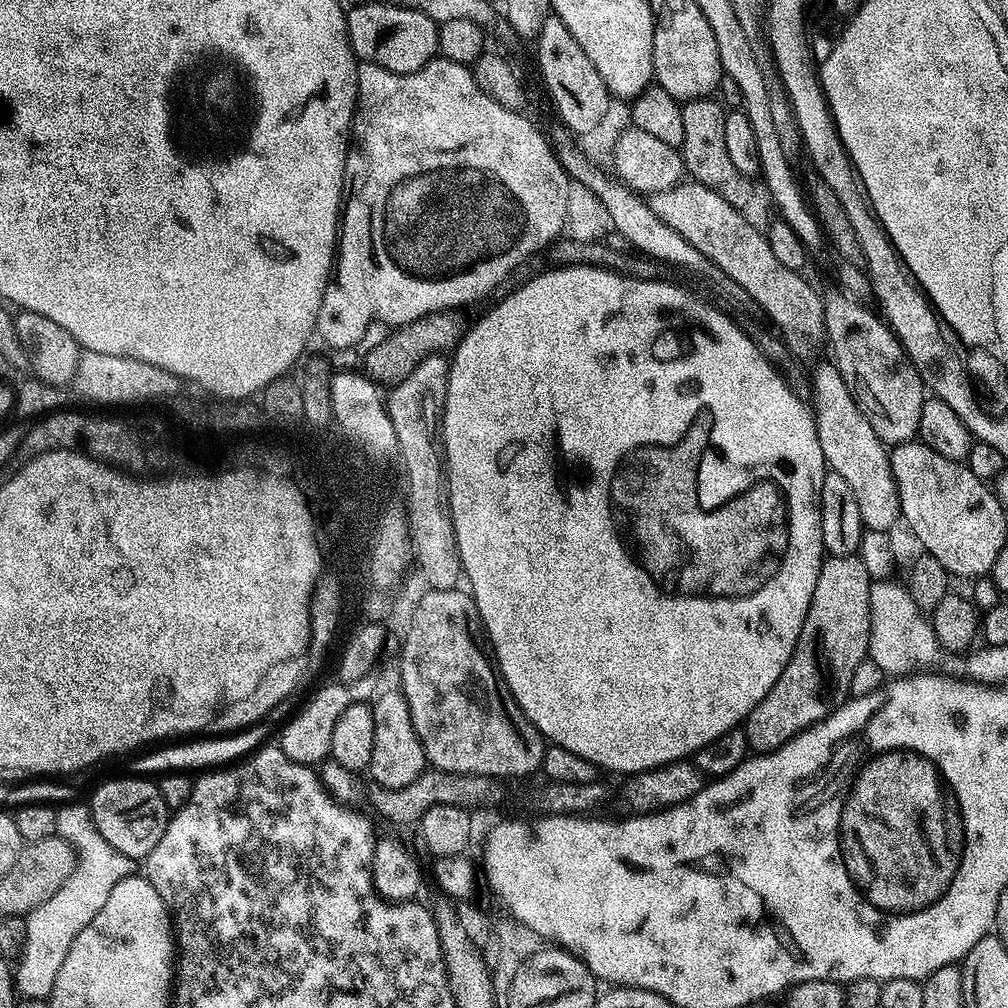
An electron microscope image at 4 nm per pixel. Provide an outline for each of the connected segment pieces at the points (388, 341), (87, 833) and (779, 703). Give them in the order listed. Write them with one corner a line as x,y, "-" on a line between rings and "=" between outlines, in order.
435,312
429,316
418,318
412,324
401,324
395,330
389,331
385,340
379,343
378,346
375,346
374,350
370,350
372,356
369,356
367,353
362,356
363,375
367,376
373,384
391,390
397,384
401,384
406,378
410,378
410,374
414,374
414,366
418,366
418,362
422,362
422,358
435,354
444,354
449,350
455,349
460,342
462,327
460,328
459,322
452,316
455,315
448,312
=
68,802
56,808
56,831
64,840
72,841
78,853
76,869
54,895
46,898
46,902
42,902
33,912
27,913
24,947
18,953
18,959
15,961
17,964
14,964
15,991
29,1000
43,1000
51,996
54,978
58,978
58,969
61,968
62,962
66,962
66,954
70,954
70,946
74,946
74,938
78,938
78,934
82,934
82,930
90,926
90,918
94,918
94,914
98,914
98,910
106,906
106,898
110,898
110,890
114,890
114,886
118,886
122,878
133,875
134,872
134,861
126,854
114,850
114,846
110,846
110,842
106,842
106,838
98,834
89,805
76,803
=
859,555
825,559
818,574
818,586
814,586
814,598
810,598
808,617
802,622
800,642
794,646
794,654
790,662
786,662
782,678
770,686
770,694
750,710
742,725
753,753
773,752
811,724
823,720
834,704
824,693
824,672
844,686
860,663
869,659
872,581
872,575
862,566

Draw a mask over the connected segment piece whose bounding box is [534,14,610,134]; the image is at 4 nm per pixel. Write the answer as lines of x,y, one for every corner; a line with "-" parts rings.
554,14
546,18
546,26
542,26
540,35
534,41
536,47
536,64
540,67
540,76
544,79
544,88
561,116
563,127
573,134
592,132
608,116
608,100
610,93
606,82
602,82
598,70
594,70
594,62
586,58
586,50
578,46
574,34
566,30
566,22
562,22

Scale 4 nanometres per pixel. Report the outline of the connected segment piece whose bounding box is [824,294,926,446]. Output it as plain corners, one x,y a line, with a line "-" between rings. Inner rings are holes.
847,294
827,297
824,300
824,331
826,344
832,347
831,359
836,368
842,374
850,394
856,400
857,406
862,410
866,422
874,426
874,434
886,446
907,444
915,441
920,435
920,423
922,422
922,406
926,399
924,379
918,374
918,370
910,362
910,358
900,345
900,339
892,333
892,329
884,323
883,319
875,311
872,312
861,301
852,299

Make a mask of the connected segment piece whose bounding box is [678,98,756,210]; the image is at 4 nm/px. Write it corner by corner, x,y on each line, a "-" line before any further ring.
705,98
689,100
679,109
682,118
682,146
678,149
684,157
684,171
695,183
714,190
730,206
744,210
756,196
753,177
742,174
734,167
729,152
726,150
726,108
719,99

